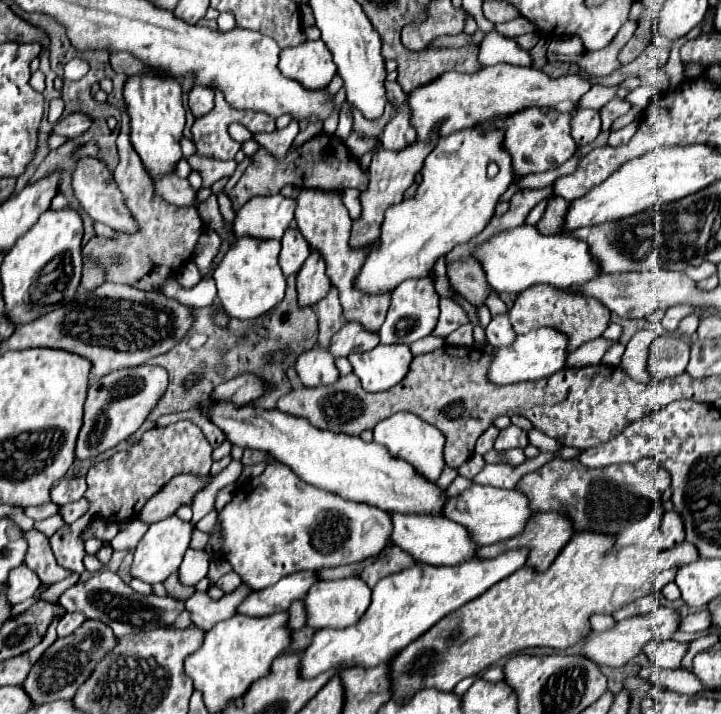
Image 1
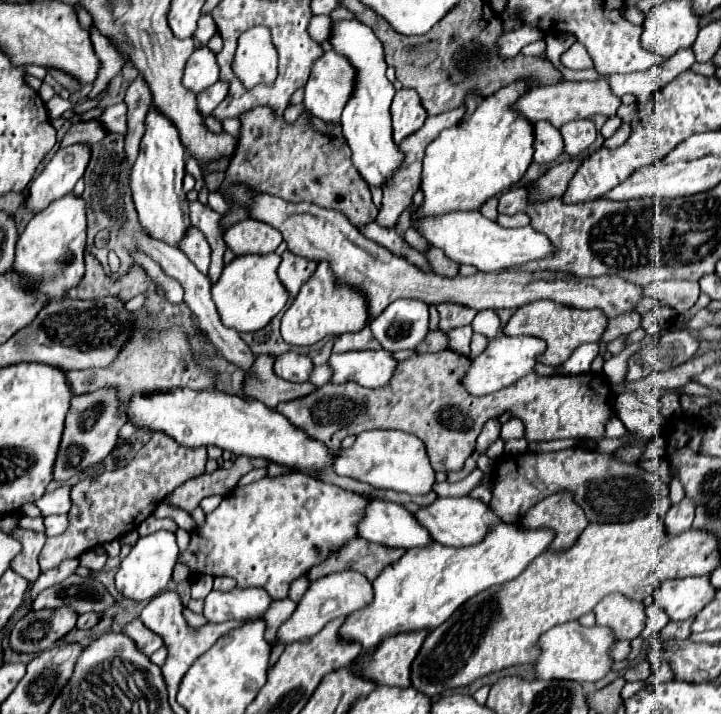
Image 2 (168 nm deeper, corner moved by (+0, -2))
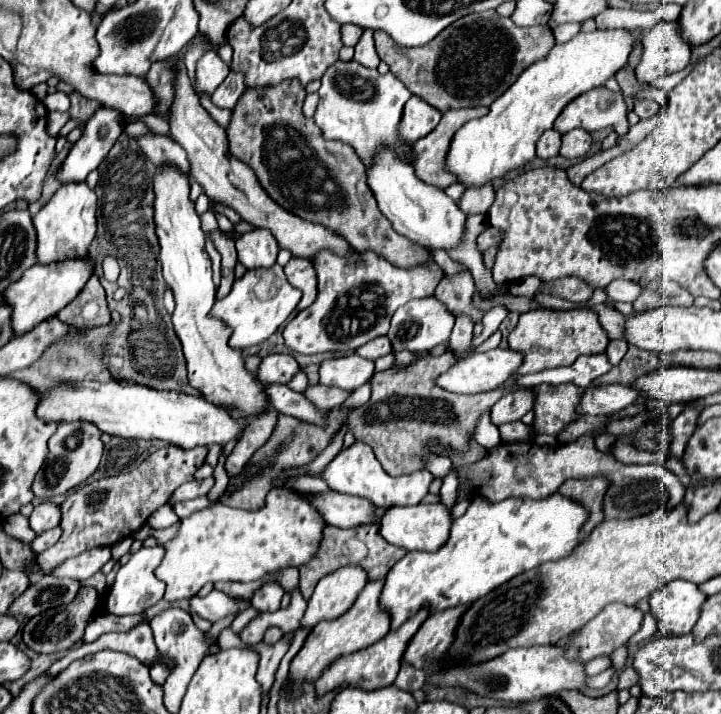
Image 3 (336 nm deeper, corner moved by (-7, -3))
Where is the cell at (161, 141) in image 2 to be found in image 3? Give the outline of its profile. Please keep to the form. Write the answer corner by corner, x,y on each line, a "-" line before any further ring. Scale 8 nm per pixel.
165,167
155,175
155,225
161,245
163,277
175,297
173,329
181,339
187,379
209,403
225,407
233,419
253,417
269,409
265,397
265,385
257,381
243,365
241,351
229,347
231,327
225,327
221,319
211,317
215,303
215,285
211,281
211,261
205,253
205,235
195,211
195,203
189,199
189,181
173,167

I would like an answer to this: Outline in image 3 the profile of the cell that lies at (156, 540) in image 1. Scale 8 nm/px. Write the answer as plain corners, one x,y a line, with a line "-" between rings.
155,545
151,549
141,547
137,553
133,553
131,559
125,565
121,565
121,569
117,571
115,583
111,585
111,589
105,597
105,603
103,603
105,611
121,617
121,615
131,615
131,613
143,613
151,605
155,605
165,593
165,583
161,583
153,573
157,569
157,565
161,563
163,555
165,555
165,549
161,545

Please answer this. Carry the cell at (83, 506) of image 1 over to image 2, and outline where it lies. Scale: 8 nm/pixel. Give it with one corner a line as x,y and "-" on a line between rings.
46,516
44,526
46,526
46,536
62,534
68,528
68,518
66,516

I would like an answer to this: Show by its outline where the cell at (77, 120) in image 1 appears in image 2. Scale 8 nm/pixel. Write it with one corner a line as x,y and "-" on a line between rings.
114,104
102,110
102,114
96,118
104,126
106,132
120,132
126,134
126,106
124,104

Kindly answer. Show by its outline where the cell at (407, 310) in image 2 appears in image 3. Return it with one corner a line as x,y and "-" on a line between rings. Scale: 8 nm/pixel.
425,297
425,299
413,299
399,307
391,319
391,329
389,329
389,341
393,343
395,351
411,351
411,353
427,353
433,347
447,343
451,329
453,329
453,313
447,311
447,307
437,301
435,297

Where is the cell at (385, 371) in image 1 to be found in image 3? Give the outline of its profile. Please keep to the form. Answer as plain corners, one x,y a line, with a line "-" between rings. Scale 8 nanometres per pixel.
355,353
339,359
327,359
319,365
319,385
355,391
367,379
371,379
373,369
375,369
373,361
361,359

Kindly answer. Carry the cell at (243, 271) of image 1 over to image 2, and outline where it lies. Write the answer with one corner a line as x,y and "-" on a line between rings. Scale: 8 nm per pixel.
246,254
236,256
230,264
224,266
220,278
212,284
212,300
218,308
218,314
224,326
240,332
256,332
264,328
288,302
288,290
278,280
276,268
280,256
272,254

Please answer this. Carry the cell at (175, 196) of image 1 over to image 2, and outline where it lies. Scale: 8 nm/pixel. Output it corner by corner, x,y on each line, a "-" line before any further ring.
194,200
190,202
190,222
200,228
208,242
212,244
212,264
210,264
210,272
208,272
208,278
210,282
216,282
220,272
222,272
222,254
226,250
226,244
222,240
222,230
220,230
220,214
214,212
208,204
202,204
200,200

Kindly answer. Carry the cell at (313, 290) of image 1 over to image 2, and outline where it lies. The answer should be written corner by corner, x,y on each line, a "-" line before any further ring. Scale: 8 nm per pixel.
320,262
316,272
302,284
292,306
284,312
280,332
288,344
310,346
322,340
324,336
358,332
362,330
362,326
366,326
366,322
368,322
368,306
366,306
364,294
354,288
336,286
334,276
330,274
330,268
326,266
326,262

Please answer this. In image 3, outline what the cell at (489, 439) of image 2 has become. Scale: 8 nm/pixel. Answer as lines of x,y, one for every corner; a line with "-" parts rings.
519,389
503,395
493,407
491,407
491,421
495,425
519,421
527,411
533,409
535,393
531,389

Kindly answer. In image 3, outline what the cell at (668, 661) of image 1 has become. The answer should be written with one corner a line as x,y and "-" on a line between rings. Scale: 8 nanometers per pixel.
609,657
593,659
593,661
589,661
589,663
585,665
585,675
587,675
587,677
593,677
593,675
597,675
597,673
605,671
607,667
609,667

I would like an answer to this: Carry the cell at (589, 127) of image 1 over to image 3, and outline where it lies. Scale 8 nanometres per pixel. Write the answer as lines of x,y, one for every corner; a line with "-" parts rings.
573,129
569,133
563,135
563,145
561,145
561,155
563,157
583,157
587,155
591,147
591,135
587,131
581,131
581,129

